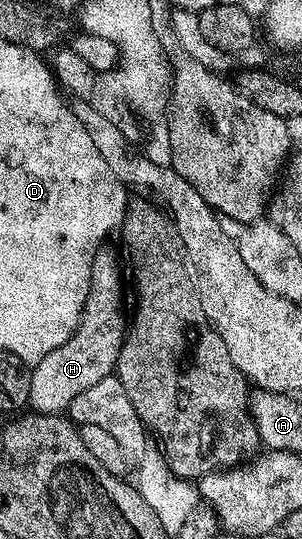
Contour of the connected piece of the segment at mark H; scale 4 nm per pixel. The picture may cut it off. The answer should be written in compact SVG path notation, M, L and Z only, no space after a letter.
M106 244L99 246L92 260L88 300L84 300L78 327L60 348L52 348L52 352L30 370L28 406L31 411L39 414L69 411L72 400L76 400L80 392L115 373L128 329L128 310L122 307L122 270L118 267L117 256L108 247Z

